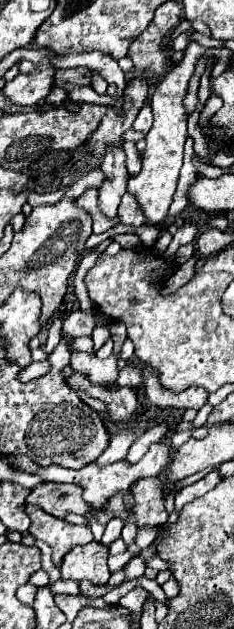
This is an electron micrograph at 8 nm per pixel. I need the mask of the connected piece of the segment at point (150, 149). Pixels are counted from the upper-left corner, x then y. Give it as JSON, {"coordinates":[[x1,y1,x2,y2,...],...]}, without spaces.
{"coordinates":[[192,41,186,47,180,63,176,63,170,69,170,73,166,73,166,77,156,85,156,89,150,97,150,107,154,113,154,125,146,135,148,145,146,145,144,159,142,159,142,171,138,177,128,181,128,191,138,199,148,223,160,223,168,215,168,207,172,203,172,195,176,191,178,173,180,173,182,159,184,159,184,143,188,139,188,131,186,131,188,111,186,111,182,101,186,97,188,81,194,75,196,63,204,55,206,55,206,49,202,45,198,45,196,41]]}

